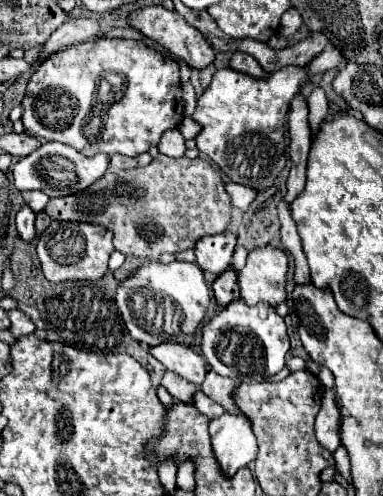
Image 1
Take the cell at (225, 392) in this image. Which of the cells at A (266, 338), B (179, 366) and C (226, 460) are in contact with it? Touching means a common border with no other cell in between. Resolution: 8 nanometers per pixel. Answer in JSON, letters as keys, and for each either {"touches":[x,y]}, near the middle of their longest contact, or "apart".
{"A":{"touches":[219,374]},"B":{"touches":[205,374]},"C":{"touches":[233,414]}}

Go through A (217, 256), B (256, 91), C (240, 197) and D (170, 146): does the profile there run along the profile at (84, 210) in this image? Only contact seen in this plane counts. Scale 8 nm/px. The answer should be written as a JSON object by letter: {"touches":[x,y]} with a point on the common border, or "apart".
{"A":{"touches":[208,235]},"B":{"touches":[213,164]},"C":{"touches":[227,193]},"D":{"touches":[171,156]}}

